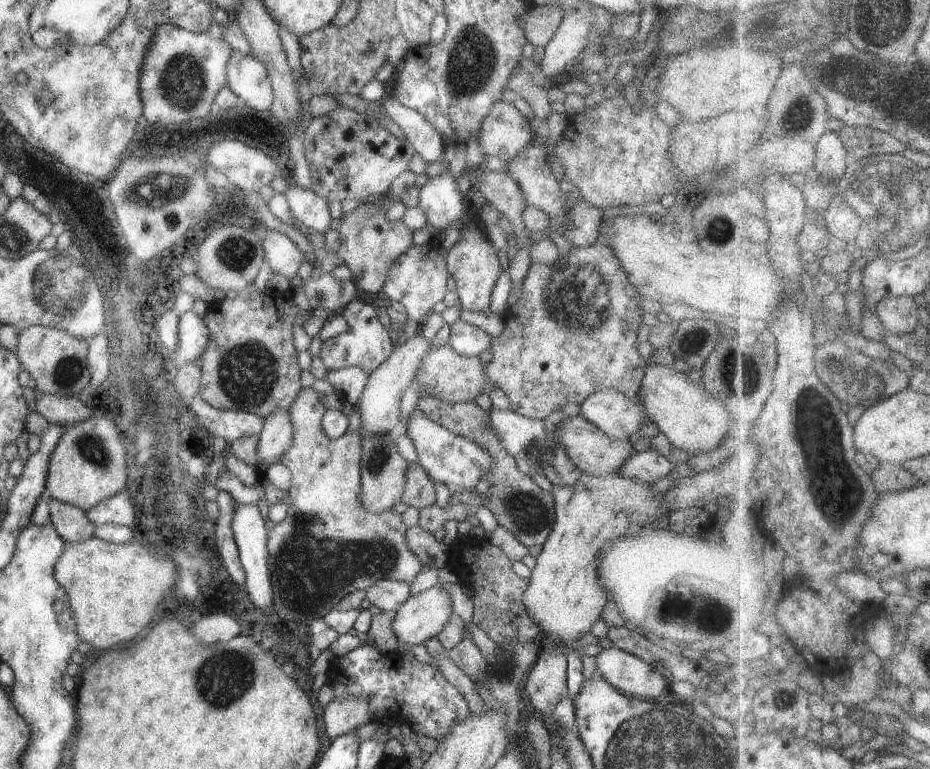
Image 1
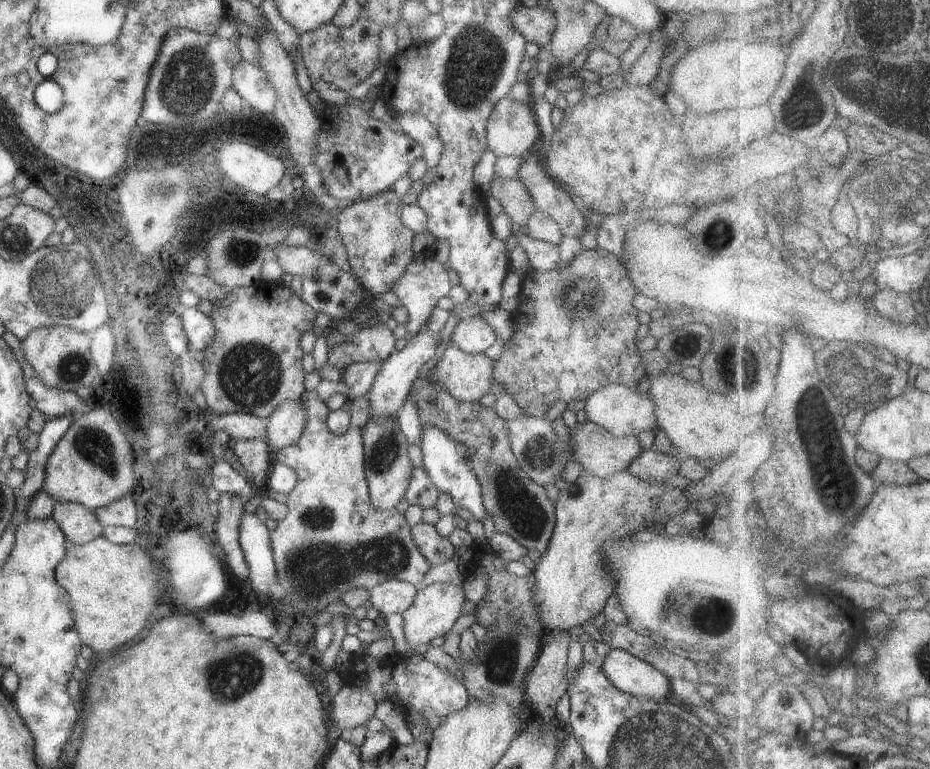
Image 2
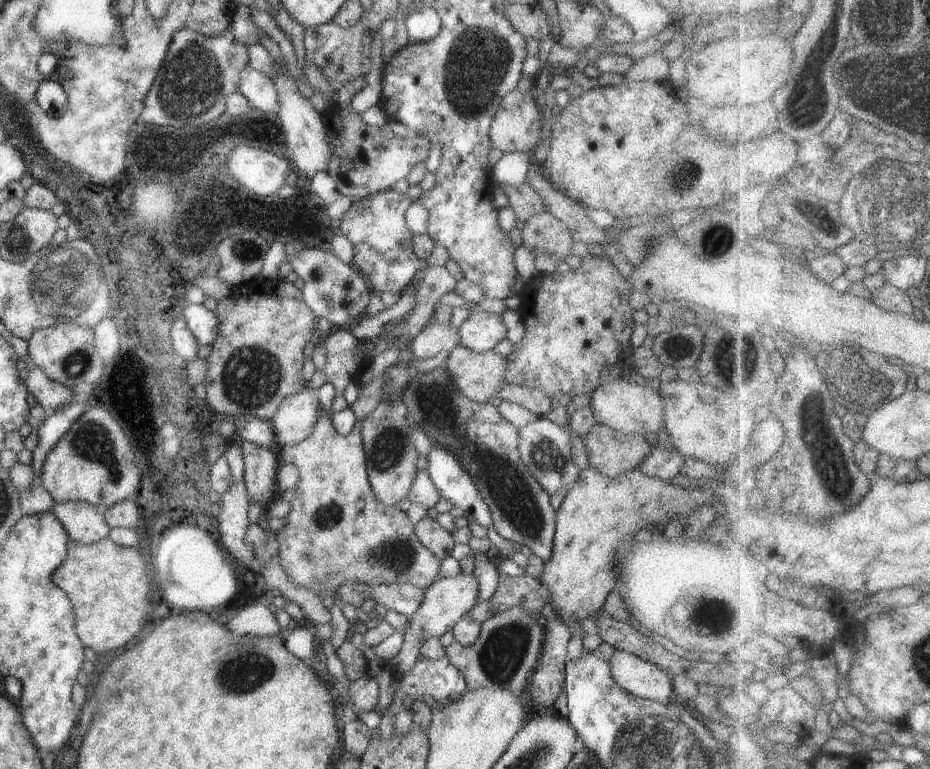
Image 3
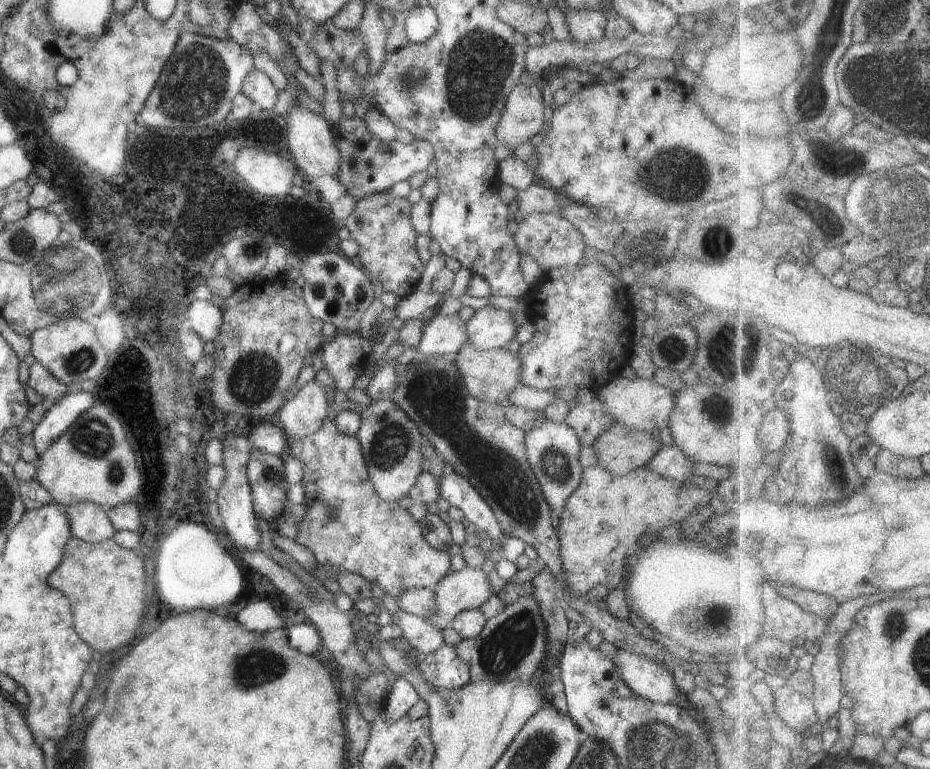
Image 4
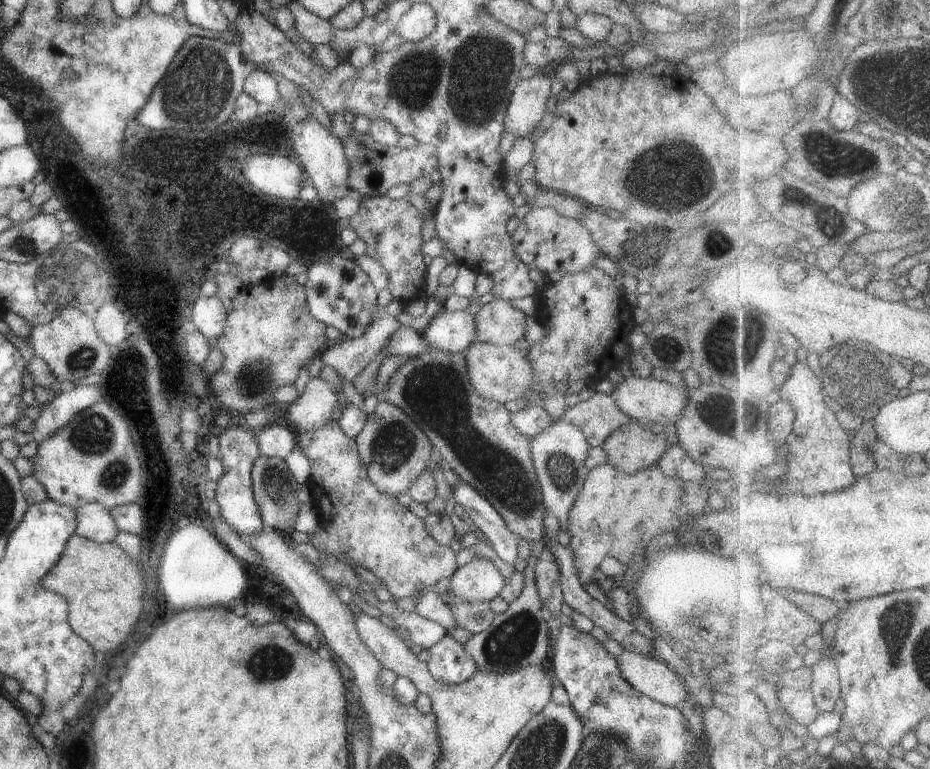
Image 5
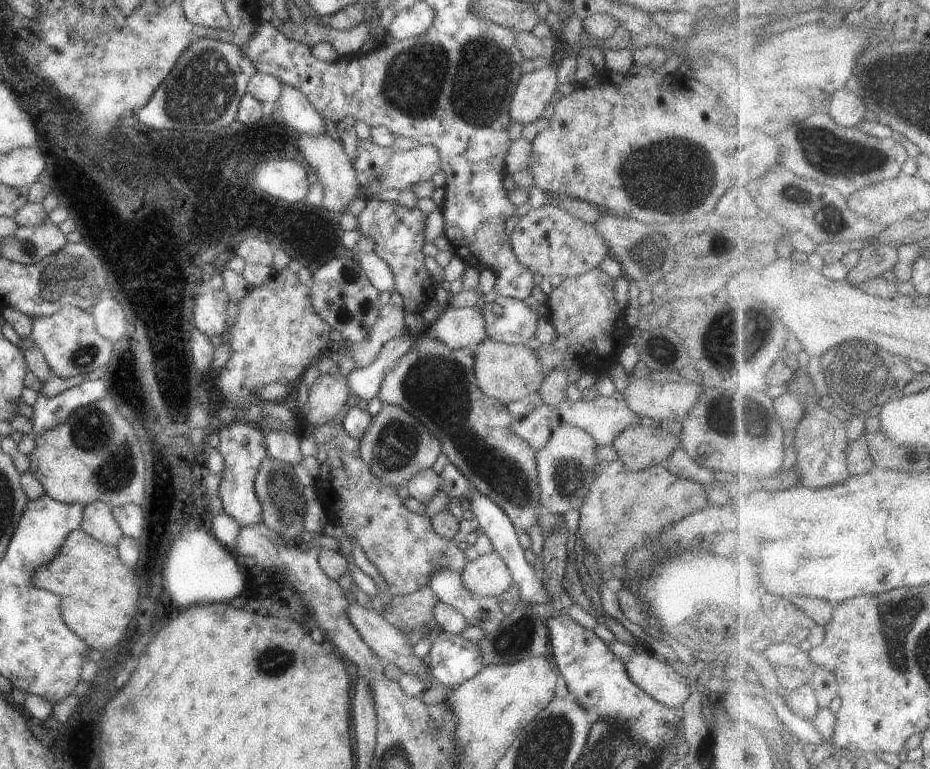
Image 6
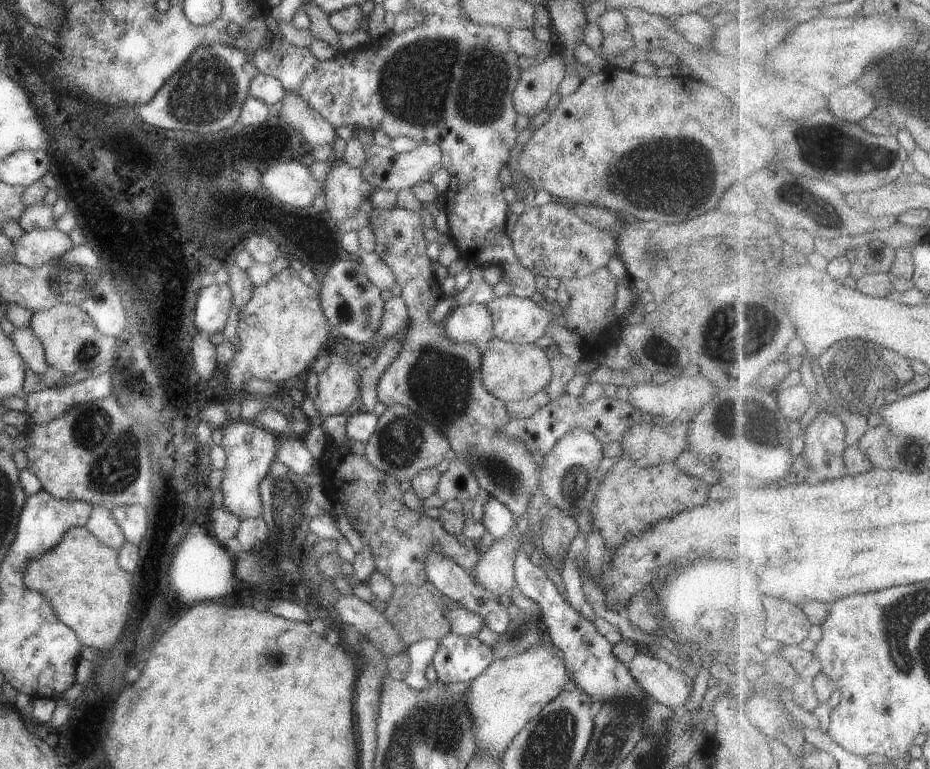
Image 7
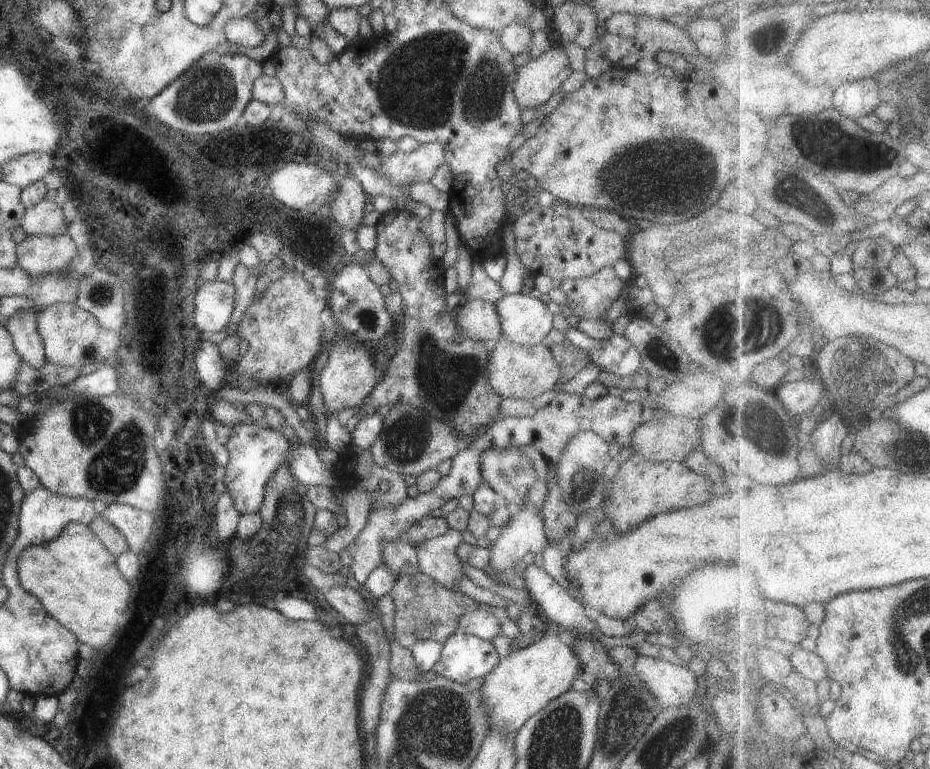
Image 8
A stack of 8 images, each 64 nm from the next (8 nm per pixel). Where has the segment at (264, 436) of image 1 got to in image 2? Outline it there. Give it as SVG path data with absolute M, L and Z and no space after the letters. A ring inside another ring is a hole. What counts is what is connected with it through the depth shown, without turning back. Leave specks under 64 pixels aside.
M301 398L298 401L281 404L267 419L264 442L267 444L270 456L298 442L307 421L305 411L301 407Z

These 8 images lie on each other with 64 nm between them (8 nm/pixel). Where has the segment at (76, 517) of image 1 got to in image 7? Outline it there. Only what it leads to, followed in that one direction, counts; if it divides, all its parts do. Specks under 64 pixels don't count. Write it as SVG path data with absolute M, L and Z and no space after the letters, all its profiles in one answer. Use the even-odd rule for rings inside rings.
M105 505L94 506L85 527L101 544L118 551L127 540L120 525L116 524L111 511L112 508Z

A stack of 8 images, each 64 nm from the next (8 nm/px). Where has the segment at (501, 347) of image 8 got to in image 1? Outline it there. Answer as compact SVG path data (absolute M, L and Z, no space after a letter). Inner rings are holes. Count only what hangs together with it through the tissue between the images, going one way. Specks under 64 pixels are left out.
M440 345L430 347L429 351L421 358L417 368L413 386L418 394L430 395L445 403L467 403L473 401L478 394L483 392L486 365L482 365L478 357L465 357L451 349L451 346Z

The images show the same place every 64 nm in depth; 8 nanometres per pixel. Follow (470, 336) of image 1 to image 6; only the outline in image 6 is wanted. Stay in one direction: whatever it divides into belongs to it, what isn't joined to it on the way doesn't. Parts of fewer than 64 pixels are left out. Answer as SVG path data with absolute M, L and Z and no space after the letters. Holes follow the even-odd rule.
M498 296L486 303L481 313L487 338L509 345L524 345L526 340L535 338L538 319L546 315L544 309L537 313L527 302Z

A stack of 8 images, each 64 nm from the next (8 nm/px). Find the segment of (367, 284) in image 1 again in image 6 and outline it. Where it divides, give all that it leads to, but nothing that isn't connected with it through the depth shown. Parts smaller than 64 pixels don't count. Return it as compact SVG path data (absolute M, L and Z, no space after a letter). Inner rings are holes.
M365 198L365 201L366 208L357 215L356 230L373 238L373 253L390 267L395 276L395 290L402 295L404 310L420 314L428 307L428 302L441 297L439 287L426 269L422 253L422 246L426 244L423 232L427 214L417 207L408 208L398 202L384 202L376 198Z

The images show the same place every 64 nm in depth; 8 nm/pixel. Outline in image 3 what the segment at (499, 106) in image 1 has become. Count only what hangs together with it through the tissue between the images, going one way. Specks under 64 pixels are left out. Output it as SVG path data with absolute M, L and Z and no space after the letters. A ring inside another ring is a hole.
M518 89L511 90L500 103L499 111L493 116L490 129L490 140L493 148L498 148L503 154L509 152L522 152L532 154L533 150L540 145L542 138L543 118L540 110L536 108L534 91L524 94Z

